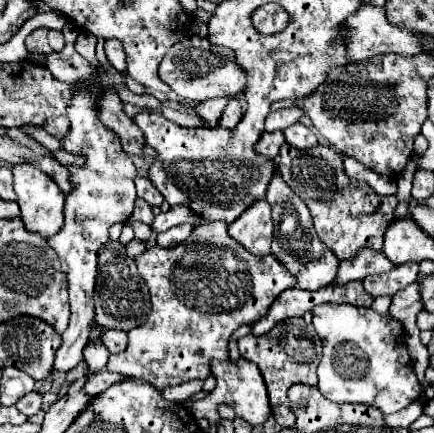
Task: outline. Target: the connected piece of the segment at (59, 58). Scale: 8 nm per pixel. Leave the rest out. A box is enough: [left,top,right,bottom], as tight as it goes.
[46,43,96,85]

